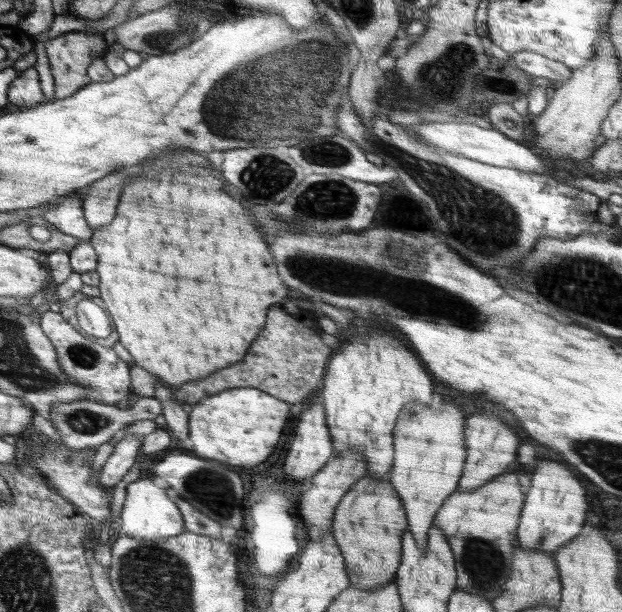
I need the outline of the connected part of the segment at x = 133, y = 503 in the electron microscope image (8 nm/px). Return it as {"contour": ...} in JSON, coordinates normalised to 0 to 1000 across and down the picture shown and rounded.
{"contour":[[[249,781],[223,783],[209,789],[203,799],[203,812],[193,835],[190,853],[199,876],[225,881],[257,881],[293,871],[297,864],[294,843],[286,827],[267,810],[265,794]]]}

